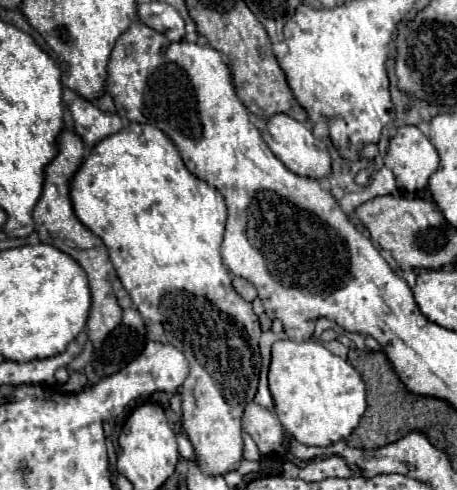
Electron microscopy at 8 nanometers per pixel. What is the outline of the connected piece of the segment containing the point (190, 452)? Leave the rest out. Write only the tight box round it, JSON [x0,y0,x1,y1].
[177,434,197,462]

